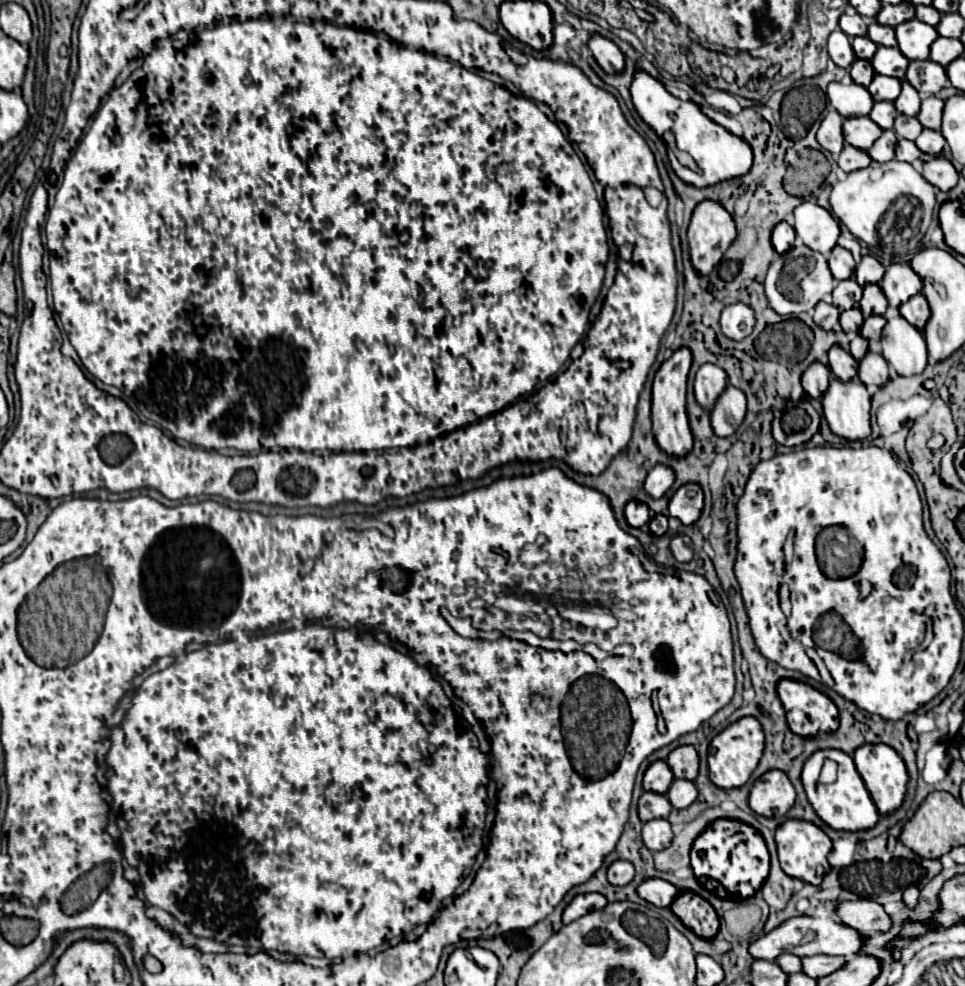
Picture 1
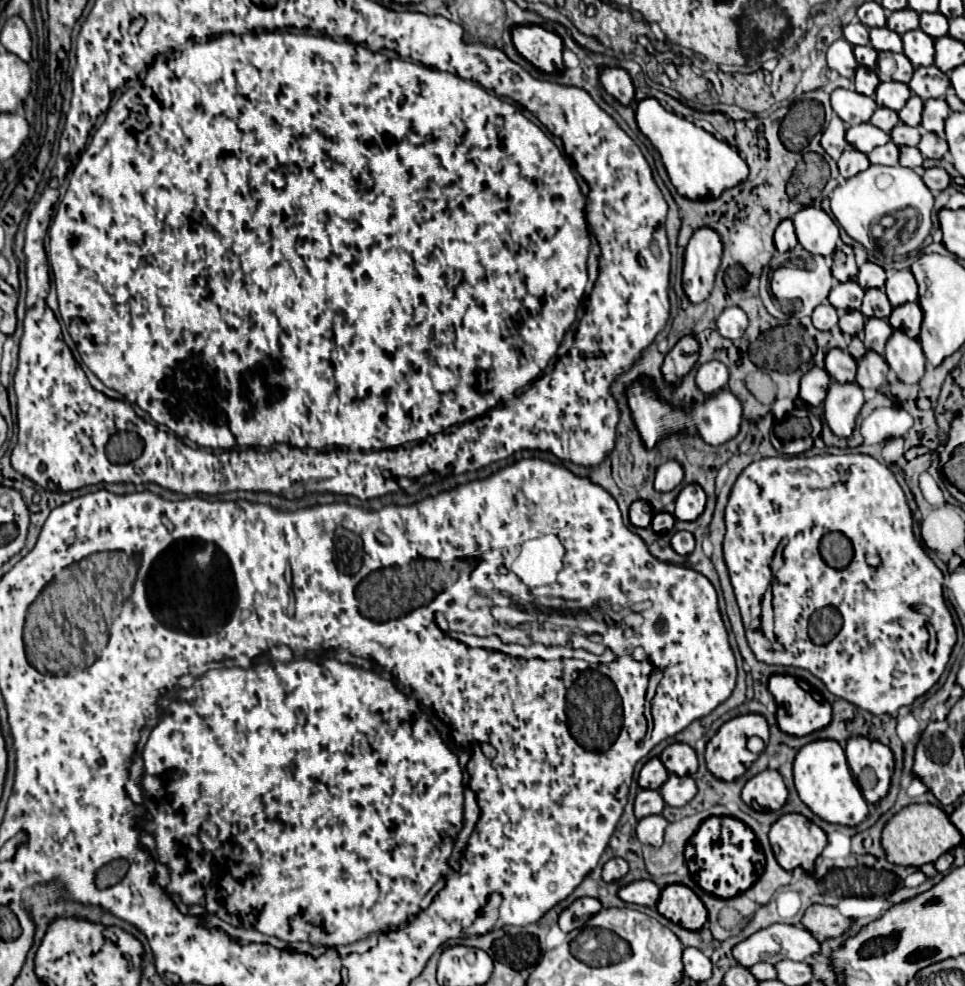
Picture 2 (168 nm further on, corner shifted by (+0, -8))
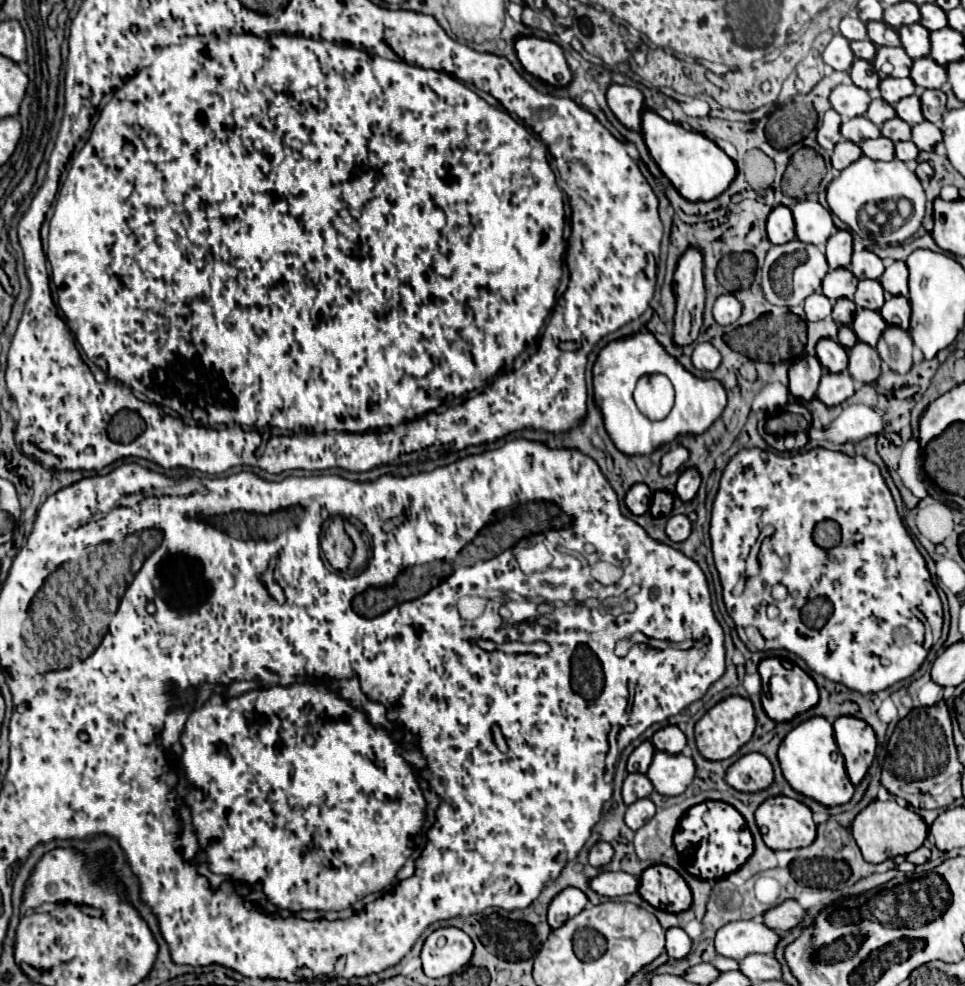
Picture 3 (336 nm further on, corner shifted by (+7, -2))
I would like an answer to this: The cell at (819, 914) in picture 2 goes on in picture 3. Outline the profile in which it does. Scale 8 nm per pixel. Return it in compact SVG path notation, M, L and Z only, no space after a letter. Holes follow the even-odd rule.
M788 899L782 905L764 913L764 923L774 931L790 931L802 925L804 919L806 919L806 909L794 899Z

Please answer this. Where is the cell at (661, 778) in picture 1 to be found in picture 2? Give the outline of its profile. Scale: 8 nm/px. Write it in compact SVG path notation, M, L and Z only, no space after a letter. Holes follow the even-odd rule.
M659 757L649 759L641 773L639 773L639 787L643 789L659 789L669 777L669 771L665 769L665 765L659 761Z

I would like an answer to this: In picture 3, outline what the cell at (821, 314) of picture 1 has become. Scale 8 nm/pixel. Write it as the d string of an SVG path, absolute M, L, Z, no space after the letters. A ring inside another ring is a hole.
M814 293L804 301L804 311L808 321L820 321L832 313L832 303L822 293Z

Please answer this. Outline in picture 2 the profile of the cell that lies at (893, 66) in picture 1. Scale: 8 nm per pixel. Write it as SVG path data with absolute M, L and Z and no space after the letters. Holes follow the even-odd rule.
M881 51L877 57L877 65L873 69L881 81L899 81L909 83L913 75L913 65L903 53Z

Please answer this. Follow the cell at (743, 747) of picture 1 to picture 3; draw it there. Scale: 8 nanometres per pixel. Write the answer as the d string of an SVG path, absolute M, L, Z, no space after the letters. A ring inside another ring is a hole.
M728 697L722 703L714 705L698 723L696 723L696 745L704 759L708 761L722 761L732 757L742 745L746 745L756 729L754 707L748 699L742 697Z

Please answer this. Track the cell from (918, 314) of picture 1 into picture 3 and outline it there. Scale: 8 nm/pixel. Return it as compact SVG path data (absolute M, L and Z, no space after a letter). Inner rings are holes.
M900 295L886 297L886 303L884 303L880 315L888 325L896 325L906 331L910 325L910 301Z

